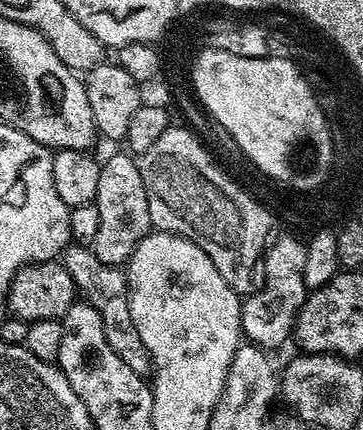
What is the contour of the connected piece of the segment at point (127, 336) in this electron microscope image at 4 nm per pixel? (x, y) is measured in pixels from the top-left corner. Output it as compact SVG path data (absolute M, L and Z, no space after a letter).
M71 245L62 252L61 262L69 269L75 282L75 290L81 296L82 302L89 304L103 318L105 341L113 345L113 353L133 369L133 373L144 377L152 374L151 358L137 333L137 325L133 325L131 312L131 296L127 294L127 276L122 266L110 267L101 261L92 250L78 245Z

